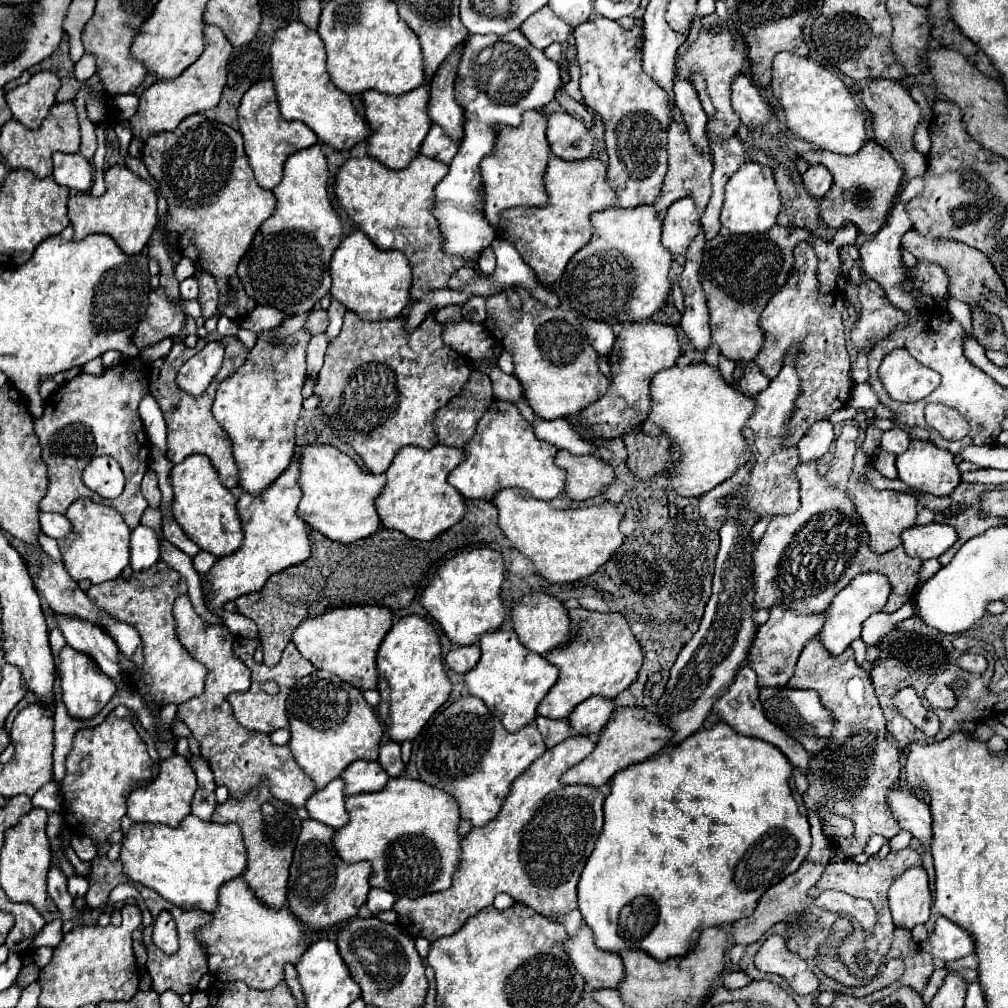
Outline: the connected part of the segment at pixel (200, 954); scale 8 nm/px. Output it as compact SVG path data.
M134 883L134 887L138 889L140 897L144 899L146 907L148 907L148 911L152 913L154 919L160 915L160 911L170 911L170 913L174 915L176 925L178 925L180 949L178 949L176 955L166 955L166 953L160 951L156 945L152 945L152 929L144 929L144 945L146 945L146 949L148 949L148 963L146 963L146 965L148 965L148 971L150 971L150 975L152 975L152 989L154 989L156 993L164 993L164 991L168 991L168 989L172 989L172 991L176 991L176 993L180 993L180 995L184 995L184 993L196 993L198 981L202 979L204 973L208 973L206 949L204 949L204 945L200 945L196 933L198 933L200 927L204 927L206 923L210 923L212 915L210 915L210 913L196 911L196 909L194 909L194 911L184 911L184 909L172 905L170 901L164 901L156 891L152 891L152 889L148 889L148 887L142 887L140 883L138 883L138 885Z

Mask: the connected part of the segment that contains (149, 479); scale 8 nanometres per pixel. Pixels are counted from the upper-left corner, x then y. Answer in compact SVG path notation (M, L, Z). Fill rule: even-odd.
M154 469L146 471L146 477L142 479L142 493L144 493L150 507L160 507L162 493L158 489L158 475L154 473Z

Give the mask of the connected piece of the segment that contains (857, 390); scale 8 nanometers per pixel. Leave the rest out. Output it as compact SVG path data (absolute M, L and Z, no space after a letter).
M862 383L862 385L856 385L852 389L848 405L852 405L854 409L870 409L870 407L878 407L880 399L866 383Z

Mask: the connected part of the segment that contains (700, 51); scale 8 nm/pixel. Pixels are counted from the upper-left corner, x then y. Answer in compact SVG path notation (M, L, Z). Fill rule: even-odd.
M708 15L704 17L702 21L702 29L700 29L700 35L696 41L692 41L692 45L688 47L688 51L676 59L676 65L678 69L682 69L684 77L690 77L692 71L700 71L706 79L706 87L708 87L708 95L716 107L716 115L714 119L708 123L710 131L714 137L722 137L722 139L728 139L728 137L734 137L738 127L742 125L738 113L732 109L732 103L730 103L730 85L732 85L732 79L742 75L744 69L748 69L748 57L746 57L746 43L744 39L736 41L732 37L732 31L730 27L716 15Z

